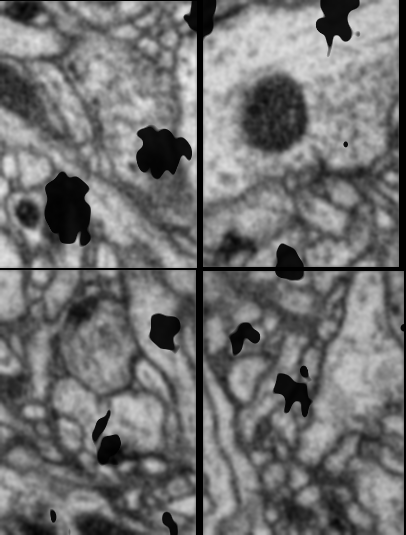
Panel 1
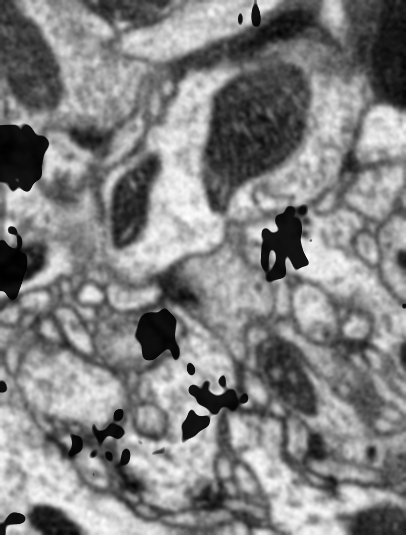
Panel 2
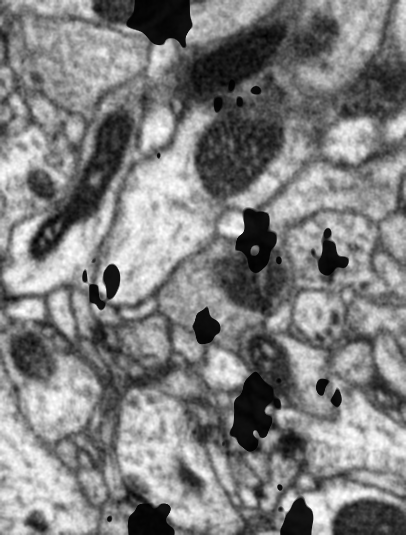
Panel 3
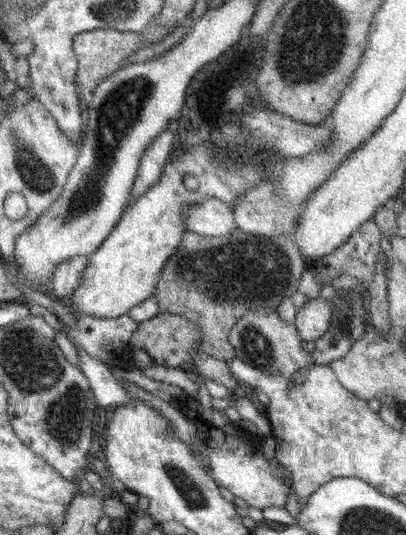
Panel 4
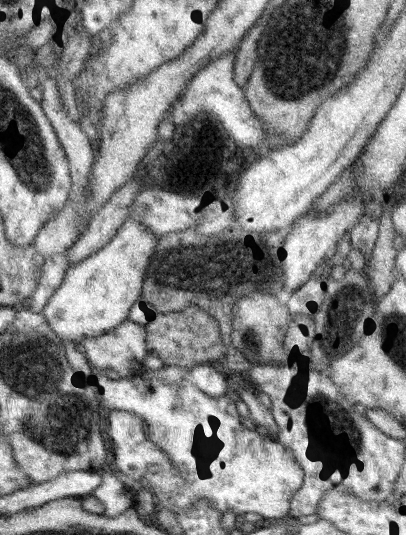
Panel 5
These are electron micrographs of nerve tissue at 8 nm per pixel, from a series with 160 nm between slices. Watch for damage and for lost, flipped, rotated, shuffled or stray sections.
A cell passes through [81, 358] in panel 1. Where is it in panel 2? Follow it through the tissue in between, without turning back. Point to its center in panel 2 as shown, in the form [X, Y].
[126, 341]

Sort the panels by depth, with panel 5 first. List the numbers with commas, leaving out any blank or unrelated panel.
5, 4, 3, 2, 1

